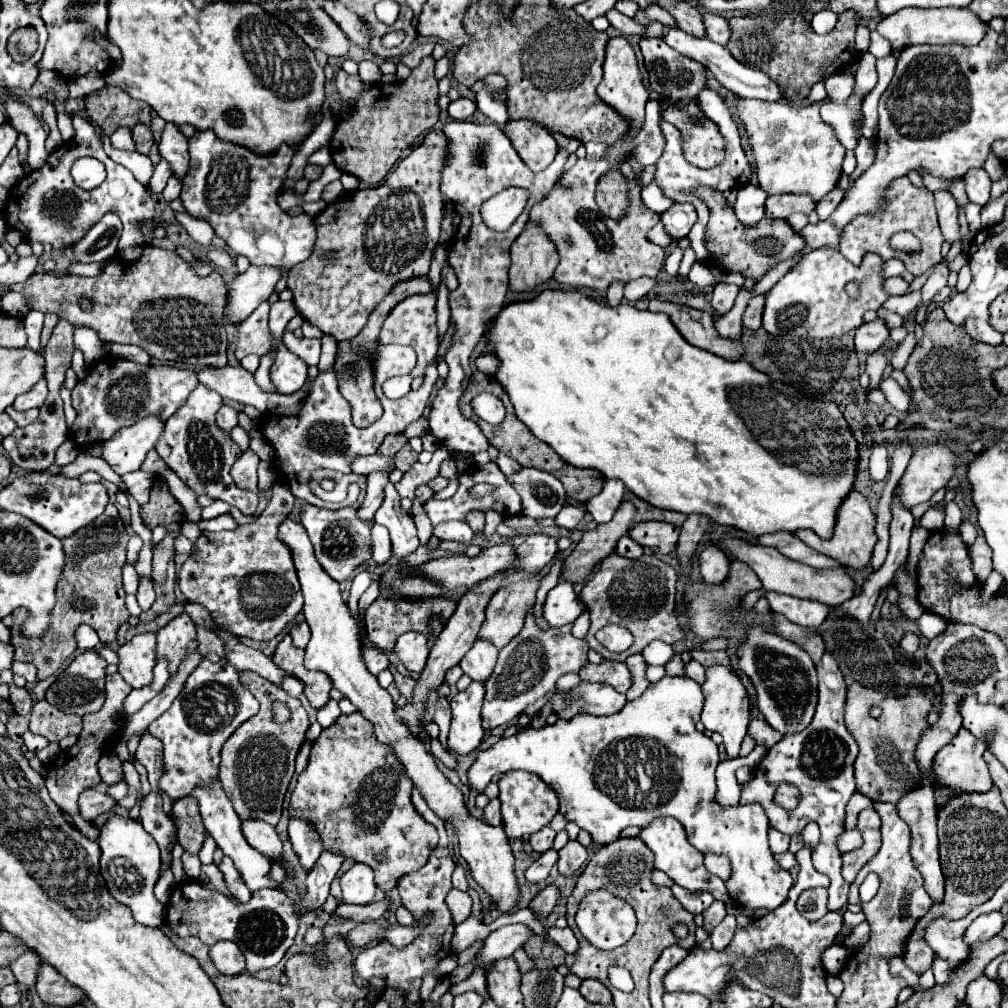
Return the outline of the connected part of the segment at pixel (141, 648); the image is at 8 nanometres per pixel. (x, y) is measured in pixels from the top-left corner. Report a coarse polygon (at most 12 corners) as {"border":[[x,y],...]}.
{"border":[[153,632],[117,650],[119,674],[133,688],[153,682]]}

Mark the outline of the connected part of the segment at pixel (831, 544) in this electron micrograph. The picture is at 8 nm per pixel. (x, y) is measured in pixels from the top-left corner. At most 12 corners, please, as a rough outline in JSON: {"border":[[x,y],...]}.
{"border":[[859,492],[837,508],[831,538],[793,532],[843,566],[867,566],[875,516]]}

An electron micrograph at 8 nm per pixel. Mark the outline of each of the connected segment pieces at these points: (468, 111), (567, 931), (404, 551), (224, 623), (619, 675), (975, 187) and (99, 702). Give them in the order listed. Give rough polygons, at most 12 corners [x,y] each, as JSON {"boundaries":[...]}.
{"boundaries":[[[469,98],[449,104],[447,112],[455,120],[469,120],[477,104]],[[549,928],[549,938],[567,954],[579,948],[571,928]],[[393,484],[375,522],[389,530],[393,556],[405,562],[419,548],[413,518]],[[293,508],[201,532],[179,574],[189,602],[237,638],[271,640],[301,612]],[[625,662],[585,664],[581,680],[609,684],[621,694],[631,688]],[[971,168],[965,176],[969,202],[989,200],[991,178],[983,168]],[[81,652],[47,690],[47,702],[77,716],[105,702],[107,662]]]}

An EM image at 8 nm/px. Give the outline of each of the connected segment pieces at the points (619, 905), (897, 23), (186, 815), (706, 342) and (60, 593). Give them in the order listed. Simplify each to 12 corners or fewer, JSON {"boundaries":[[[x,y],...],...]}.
{"boundaries":[[[607,890],[577,910],[581,934],[601,950],[635,932],[633,908]],[[905,8],[877,30],[893,50],[973,46],[985,36],[969,8]],[[193,798],[173,802],[177,842],[197,854],[207,830]],[[657,298],[649,310],[667,314],[689,344],[727,360],[741,342],[721,338],[711,314]],[[113,504],[61,540],[67,562],[49,634],[15,660],[49,678],[75,630],[115,642],[129,618],[121,568],[129,534]]]}

